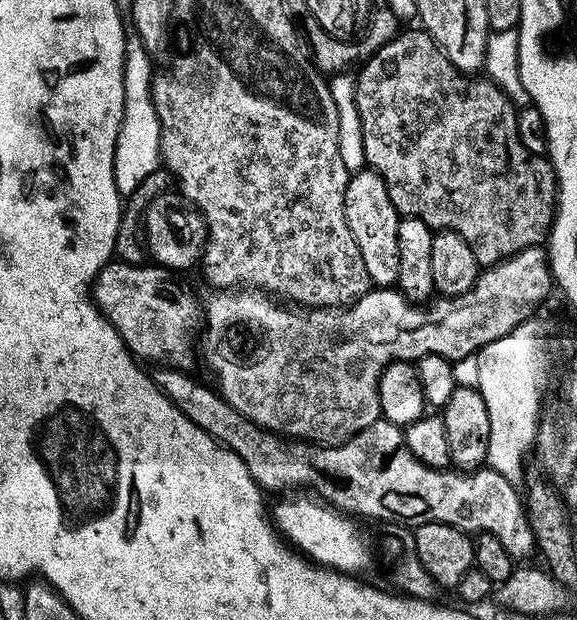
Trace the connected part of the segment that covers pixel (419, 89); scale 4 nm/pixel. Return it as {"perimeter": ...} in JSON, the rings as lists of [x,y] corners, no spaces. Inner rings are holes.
{"perimeter":[[[422,30],[400,31],[399,35],[389,41],[381,51],[376,52],[374,56],[368,56],[359,70],[359,76],[354,77],[355,105],[357,114],[361,118],[361,134],[367,159],[366,167],[383,179],[389,190],[389,198],[400,217],[412,216],[425,222],[433,230],[450,230],[461,234],[461,238],[465,238],[465,242],[469,242],[469,250],[473,250],[473,258],[477,258],[477,262],[481,266],[500,264],[513,254],[526,248],[542,245],[546,241],[555,217],[555,193],[557,191],[555,169],[552,168],[551,161],[546,155],[538,156],[525,150],[525,146],[517,134],[516,105],[511,103],[510,98],[499,89],[494,80],[490,78],[475,80],[479,78],[459,72],[457,66],[453,66],[447,55],[437,46],[435,39]]]}

